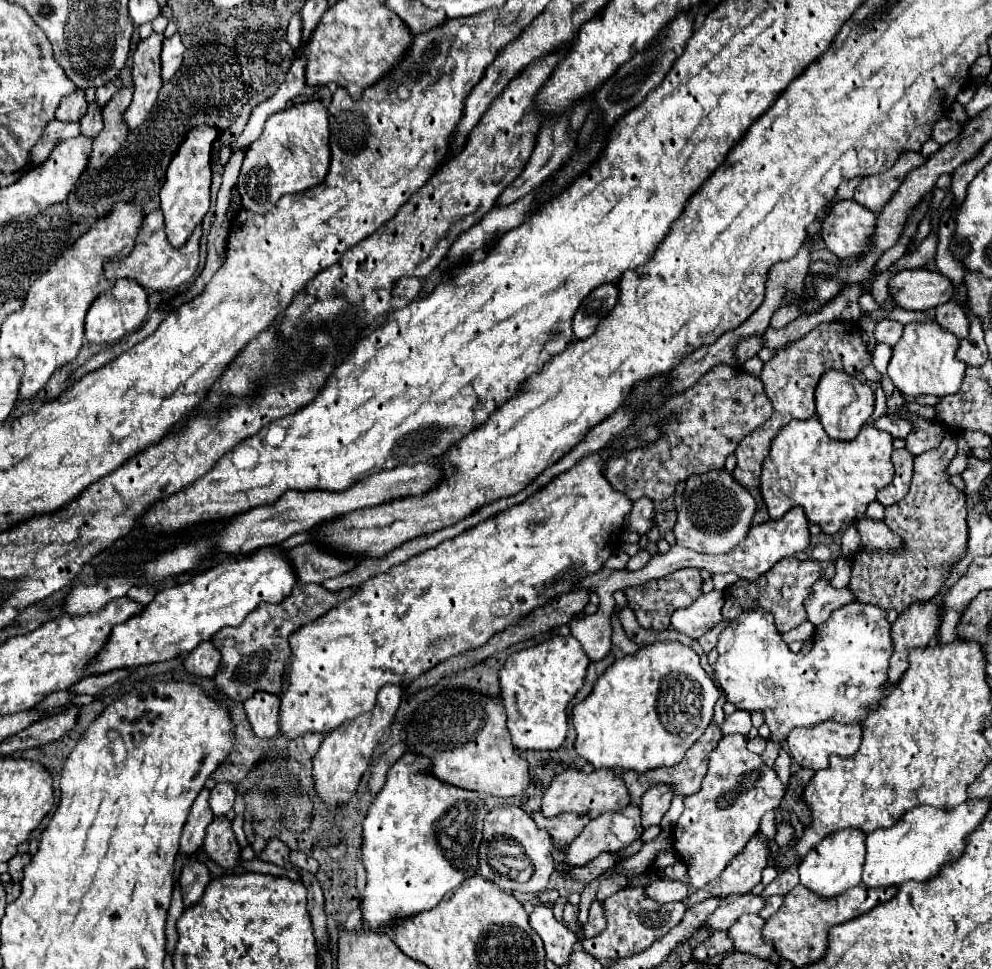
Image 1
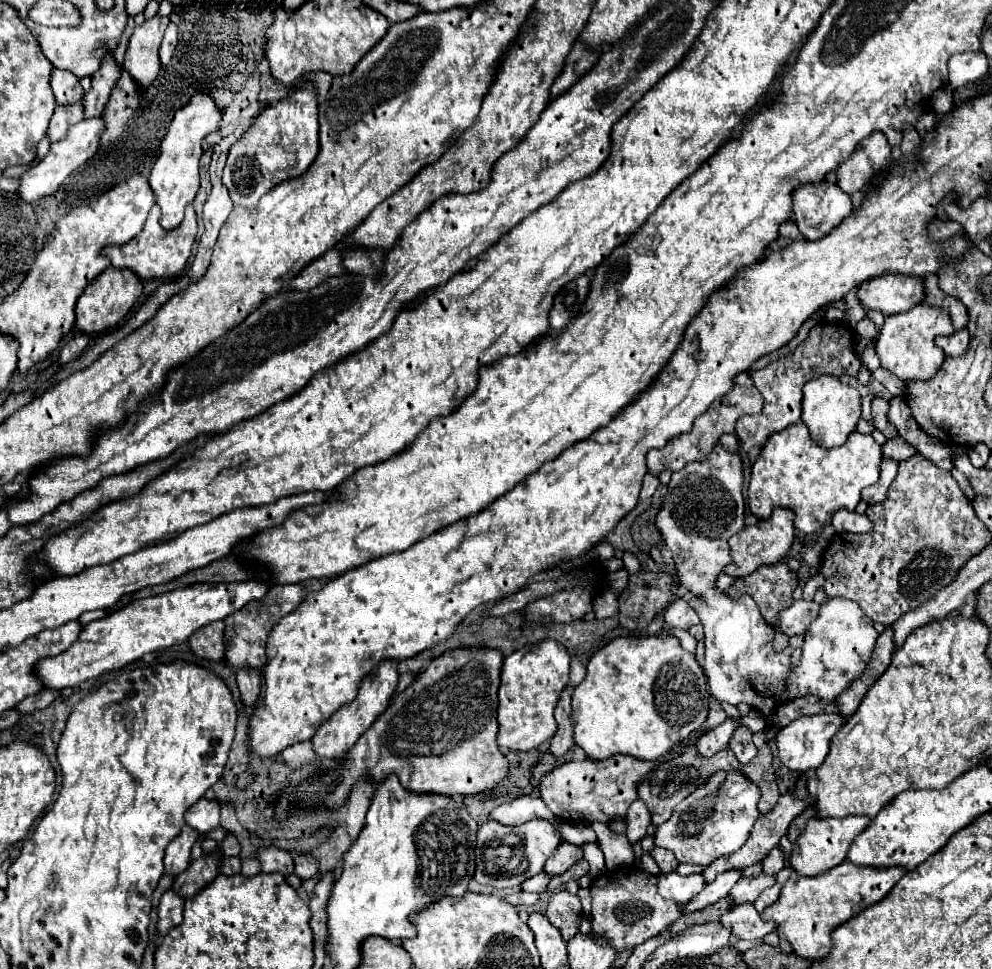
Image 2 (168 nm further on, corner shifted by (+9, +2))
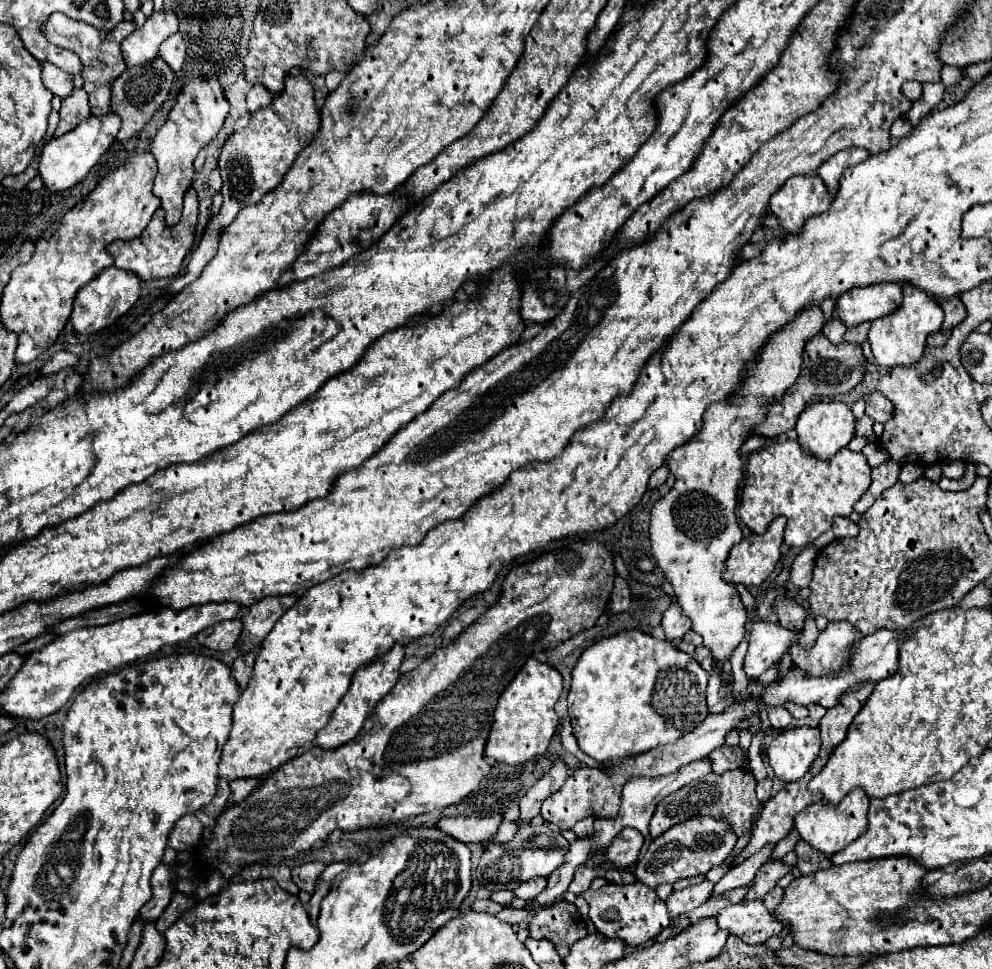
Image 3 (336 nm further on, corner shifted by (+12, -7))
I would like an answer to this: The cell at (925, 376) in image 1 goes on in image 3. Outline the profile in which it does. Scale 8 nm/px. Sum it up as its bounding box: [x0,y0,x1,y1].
[867,284,943,368]

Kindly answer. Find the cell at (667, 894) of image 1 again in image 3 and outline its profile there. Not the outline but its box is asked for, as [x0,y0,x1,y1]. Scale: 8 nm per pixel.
[667,880,713,918]

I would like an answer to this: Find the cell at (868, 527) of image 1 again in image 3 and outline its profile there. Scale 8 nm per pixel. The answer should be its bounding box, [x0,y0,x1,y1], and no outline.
[831,516,859,538]

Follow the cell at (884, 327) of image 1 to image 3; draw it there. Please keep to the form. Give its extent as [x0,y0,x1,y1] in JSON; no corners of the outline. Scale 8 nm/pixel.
[845,322,869,344]

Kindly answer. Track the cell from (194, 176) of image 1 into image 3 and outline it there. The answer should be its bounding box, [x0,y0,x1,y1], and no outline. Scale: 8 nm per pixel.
[151,78,229,226]

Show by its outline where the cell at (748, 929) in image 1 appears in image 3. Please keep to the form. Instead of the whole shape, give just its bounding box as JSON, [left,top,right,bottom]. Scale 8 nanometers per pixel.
[717,900,783,944]

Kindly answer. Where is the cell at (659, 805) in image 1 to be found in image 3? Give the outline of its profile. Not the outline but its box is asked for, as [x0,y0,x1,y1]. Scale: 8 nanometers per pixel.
[591,828,643,868]

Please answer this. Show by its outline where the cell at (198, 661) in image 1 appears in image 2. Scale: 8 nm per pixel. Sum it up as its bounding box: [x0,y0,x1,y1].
[188,621,224,661]

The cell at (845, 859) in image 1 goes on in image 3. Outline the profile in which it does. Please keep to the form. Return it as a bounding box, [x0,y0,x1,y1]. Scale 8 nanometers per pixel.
[795,788,869,856]

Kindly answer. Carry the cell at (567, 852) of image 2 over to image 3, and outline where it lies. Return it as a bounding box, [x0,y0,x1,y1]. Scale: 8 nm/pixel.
[513,878,547,900]

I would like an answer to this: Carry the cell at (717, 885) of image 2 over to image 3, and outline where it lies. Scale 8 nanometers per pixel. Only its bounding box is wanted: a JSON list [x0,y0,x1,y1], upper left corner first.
[715,844,775,894]

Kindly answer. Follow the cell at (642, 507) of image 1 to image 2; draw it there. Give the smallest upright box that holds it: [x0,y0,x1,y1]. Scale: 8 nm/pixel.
[640,475,658,499]

